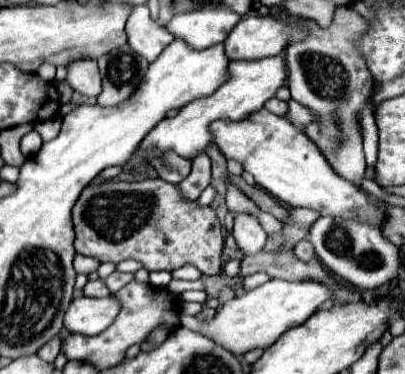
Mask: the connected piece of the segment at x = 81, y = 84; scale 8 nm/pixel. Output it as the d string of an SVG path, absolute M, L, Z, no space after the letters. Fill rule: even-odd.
M81 59L81 61L73 61L73 65L67 65L65 81L81 95L97 97L101 93L101 77L97 69L97 61L93 59Z

